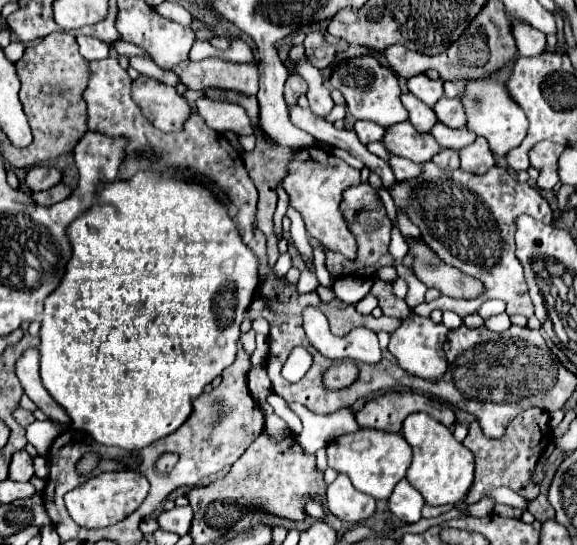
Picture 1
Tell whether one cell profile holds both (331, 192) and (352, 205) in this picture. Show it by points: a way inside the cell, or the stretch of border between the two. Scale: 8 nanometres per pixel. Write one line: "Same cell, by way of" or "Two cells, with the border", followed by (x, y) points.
Two cells, with the border (358, 245), (356, 235), (348, 227), (348, 222), (341, 210), (341, 202), (343, 200), (343, 193), (347, 189), (357, 187), (357, 185), (362, 183)

